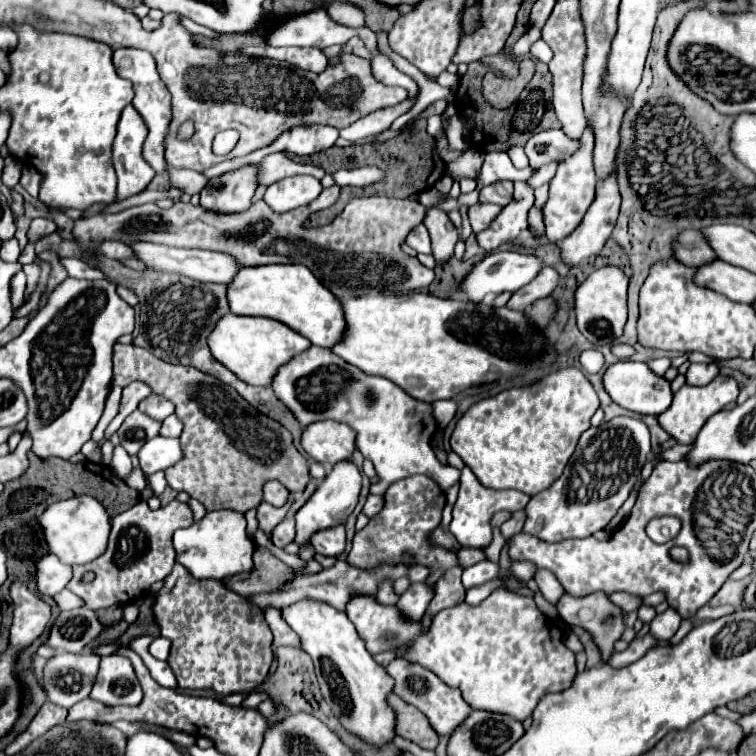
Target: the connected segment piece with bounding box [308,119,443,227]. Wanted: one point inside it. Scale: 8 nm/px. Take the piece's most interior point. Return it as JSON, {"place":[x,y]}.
{"place":[414,157]}

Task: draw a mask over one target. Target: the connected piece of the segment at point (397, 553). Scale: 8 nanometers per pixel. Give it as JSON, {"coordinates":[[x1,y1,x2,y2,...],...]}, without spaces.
{"coordinates":[[416,475,416,477,408,477,408,479,392,483,384,493,382,511,376,513,362,531,356,531,354,541,352,541,352,551,346,561,356,569,374,569,380,563,400,565,404,563,404,553,408,553,416,565,424,565,432,569,430,577,424,583,436,589,438,579,448,569,460,567,458,555,454,551,448,551,446,547,434,545,430,541,430,533,442,521,444,507,446,507,446,495,432,477]]}

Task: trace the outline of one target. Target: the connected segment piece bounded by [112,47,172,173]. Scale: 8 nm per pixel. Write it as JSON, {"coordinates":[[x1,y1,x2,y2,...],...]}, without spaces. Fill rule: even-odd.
{"coordinates":[[122,47,114,51,114,65,120,77,130,79,134,85,134,99,132,105,136,107,136,111,142,115,146,127,148,127,148,137,144,141,144,159,152,165,152,169,156,173,166,173,166,157,164,157,164,143,166,143,166,135,168,135,168,127,172,121,172,107,170,107,170,95,168,89,164,87,164,81,160,79,158,71,156,71,156,61,148,51,142,49,130,49,130,47]]}

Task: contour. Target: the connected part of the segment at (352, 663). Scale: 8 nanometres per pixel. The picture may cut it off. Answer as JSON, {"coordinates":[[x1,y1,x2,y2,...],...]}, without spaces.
{"coordinates":[[298,601,282,609,284,621,300,637,302,649,312,657,322,697,338,717,342,727,362,741,384,747,396,737,396,711,388,703,394,679,366,651,364,641,344,611,336,611,328,603]]}

